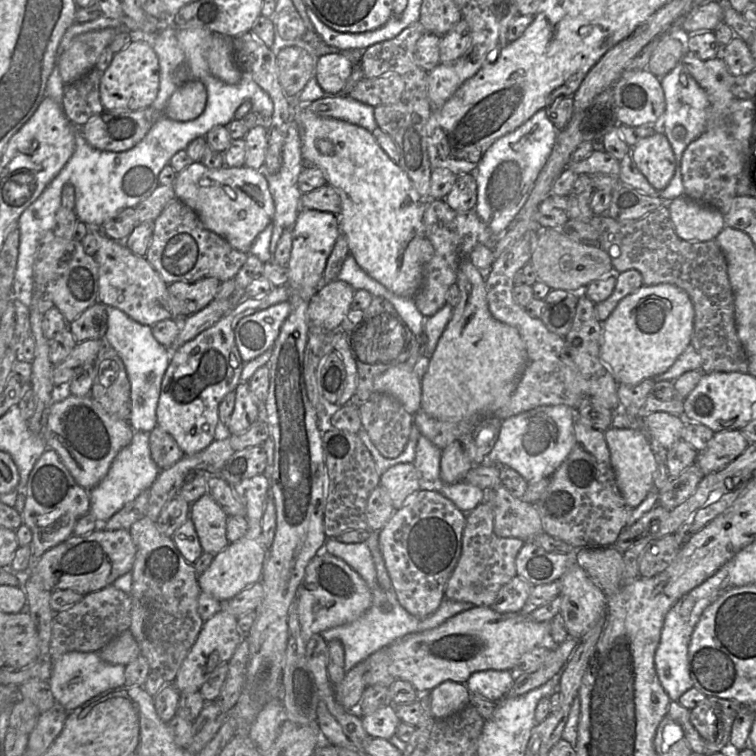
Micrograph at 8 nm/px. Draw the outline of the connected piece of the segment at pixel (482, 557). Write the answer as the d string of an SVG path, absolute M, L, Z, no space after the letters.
M486 500L467 513L461 555L446 584L445 598L491 607L500 589L517 576L516 558L525 542L497 536L494 522L492 507Z

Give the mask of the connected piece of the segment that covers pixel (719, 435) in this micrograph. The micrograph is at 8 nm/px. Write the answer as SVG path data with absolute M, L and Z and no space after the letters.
M740 430L717 432L705 450L698 452L695 463L705 476L709 475L733 462L746 450L749 444Z

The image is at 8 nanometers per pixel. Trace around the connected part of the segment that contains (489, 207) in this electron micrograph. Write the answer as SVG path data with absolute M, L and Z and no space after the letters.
M540 109L516 130L499 138L478 164L475 171L478 192L475 211L496 237L510 227L528 200L552 153L559 131L549 120L546 109Z

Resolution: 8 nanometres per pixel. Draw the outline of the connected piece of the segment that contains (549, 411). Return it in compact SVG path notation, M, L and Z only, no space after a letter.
M565 405L542 406L503 421L499 438L487 462L508 466L529 484L551 477L575 445L576 410Z

